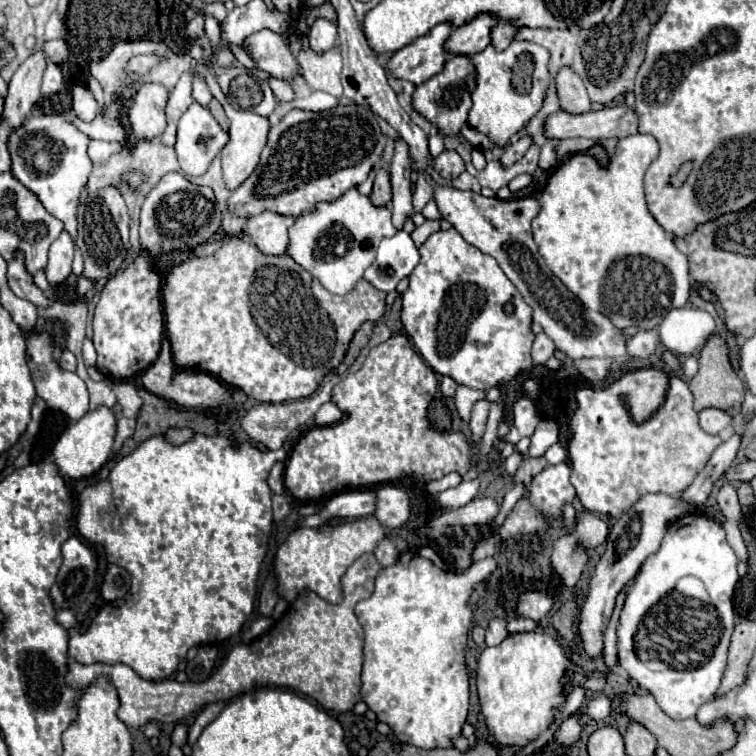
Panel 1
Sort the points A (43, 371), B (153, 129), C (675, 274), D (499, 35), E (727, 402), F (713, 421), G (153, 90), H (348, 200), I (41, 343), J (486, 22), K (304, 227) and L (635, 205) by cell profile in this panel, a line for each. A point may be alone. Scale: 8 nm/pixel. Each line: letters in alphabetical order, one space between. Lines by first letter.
A I
B G
C L
D
E
F
H K
J

